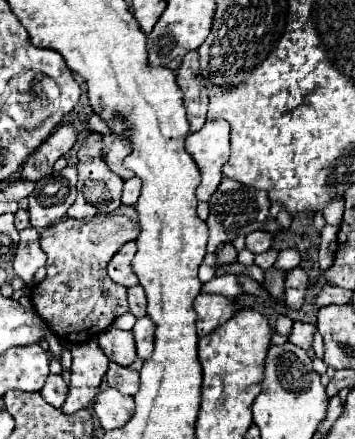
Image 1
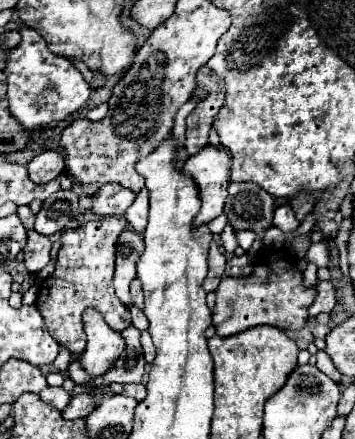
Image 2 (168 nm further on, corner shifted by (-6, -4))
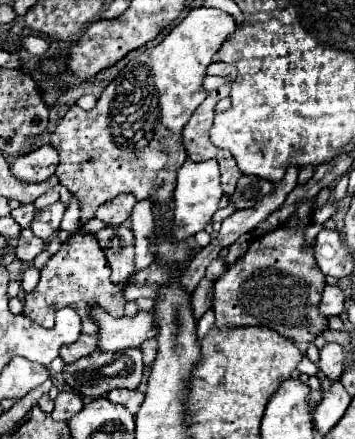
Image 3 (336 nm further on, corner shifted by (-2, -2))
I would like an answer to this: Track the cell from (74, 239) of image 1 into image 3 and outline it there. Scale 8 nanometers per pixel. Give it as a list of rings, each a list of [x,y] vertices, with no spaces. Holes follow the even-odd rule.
[[[76,233],[70,239],[66,239],[60,247],[58,253],[54,253],[48,263],[44,265],[44,269],[40,271],[40,283],[38,287],[26,295],[24,301],[24,315],[34,319],[38,325],[52,329],[54,327],[54,313],[62,307],[72,307],[80,319],[82,319],[82,333],[78,337],[76,343],[64,345],[60,349],[60,357],[64,359],[64,363],[74,363],[80,357],[90,355],[96,349],[96,327],[94,323],[88,319],[86,307],[88,305],[102,305],[112,317],[124,317],[124,293],[122,287],[112,285],[110,281],[110,271],[108,271],[108,261],[104,257],[104,251],[100,249],[96,235],[92,233]]]

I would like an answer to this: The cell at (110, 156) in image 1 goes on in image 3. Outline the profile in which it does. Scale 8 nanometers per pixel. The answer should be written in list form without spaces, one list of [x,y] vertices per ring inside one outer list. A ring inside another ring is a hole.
[[[198,7],[198,9],[190,9],[188,15],[186,15],[158,45],[146,49],[146,51],[140,53],[134,61],[128,61],[128,63],[126,63],[126,67],[124,67],[124,69],[112,79],[112,83],[104,89],[104,93],[100,95],[100,99],[98,99],[98,103],[96,103],[94,109],[84,111],[84,109],[80,109],[78,105],[72,105],[72,107],[70,107],[70,111],[64,115],[64,119],[58,123],[56,131],[52,133],[50,141],[52,141],[52,147],[58,151],[58,157],[60,157],[60,163],[58,163],[58,169],[56,169],[56,177],[60,179],[60,183],[62,183],[64,187],[70,189],[70,193],[74,193],[74,195],[78,197],[78,201],[80,201],[80,221],[82,221],[82,223],[86,223],[88,219],[92,219],[92,217],[94,217],[94,211],[96,211],[102,203],[106,203],[108,199],[114,199],[114,197],[120,195],[120,193],[132,193],[136,199],[146,199],[148,195],[152,195],[152,191],[156,191],[156,203],[164,203],[164,201],[170,201],[170,199],[172,199],[174,181],[176,181],[176,171],[182,167],[182,163],[184,163],[184,159],[186,159],[186,151],[184,151],[184,145],[182,145],[182,139],[180,139],[182,127],[184,127],[184,123],[190,119],[190,115],[194,113],[194,109],[206,99],[206,91],[202,89],[202,79],[206,77],[206,67],[212,63],[212,57],[214,57],[214,53],[218,51],[220,43],[224,43],[224,39],[234,31],[234,27],[236,27],[236,25],[234,25],[234,17],[228,15],[228,13],[224,13],[224,11],[218,11],[218,9],[200,9],[200,7]]]

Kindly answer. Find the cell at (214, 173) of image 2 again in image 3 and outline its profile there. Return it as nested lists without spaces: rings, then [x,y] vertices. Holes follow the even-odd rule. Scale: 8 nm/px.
[[[186,159],[186,163],[178,169],[178,179],[174,187],[174,231],[172,231],[174,237],[182,241],[202,231],[210,223],[214,211],[218,209],[220,197],[222,197],[222,187],[220,187],[218,161],[208,159],[196,163],[192,159]]]

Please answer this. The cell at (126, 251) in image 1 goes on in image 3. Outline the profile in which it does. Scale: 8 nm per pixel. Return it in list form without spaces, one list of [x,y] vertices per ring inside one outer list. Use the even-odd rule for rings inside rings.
[[[128,225],[104,227],[96,233],[100,247],[112,267],[110,281],[122,285],[134,271],[134,235]]]

